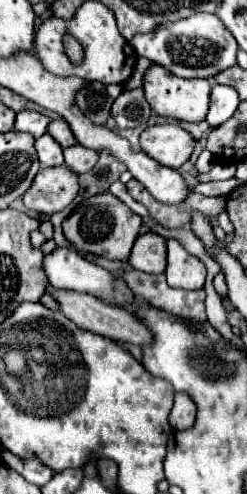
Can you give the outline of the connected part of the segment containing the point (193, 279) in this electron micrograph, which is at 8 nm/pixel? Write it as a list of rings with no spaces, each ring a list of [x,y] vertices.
[[[168,239],[168,285],[178,289],[202,289],[206,281],[204,263],[190,255],[176,239]]]

